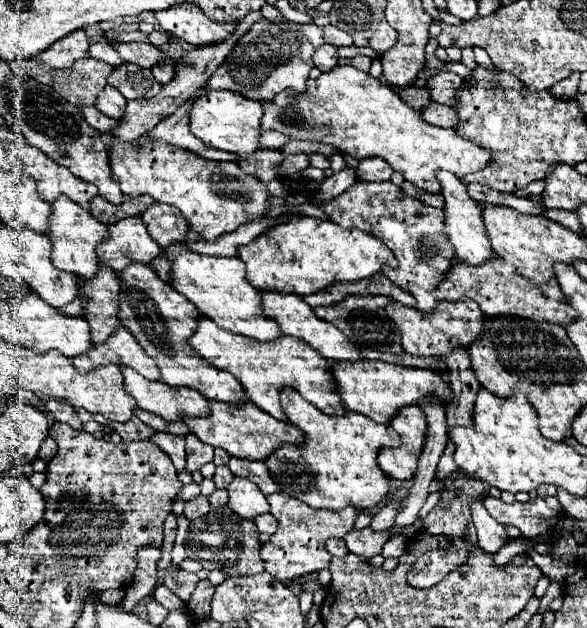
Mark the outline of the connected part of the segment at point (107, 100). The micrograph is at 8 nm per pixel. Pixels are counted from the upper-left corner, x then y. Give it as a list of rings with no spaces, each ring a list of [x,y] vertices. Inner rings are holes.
[[[106,85],[106,87],[102,89],[102,93],[98,95],[96,107],[98,107],[98,111],[102,111],[102,113],[108,115],[108,117],[112,117],[112,119],[120,119],[120,117],[124,115],[126,97],[124,97],[118,89]]]

